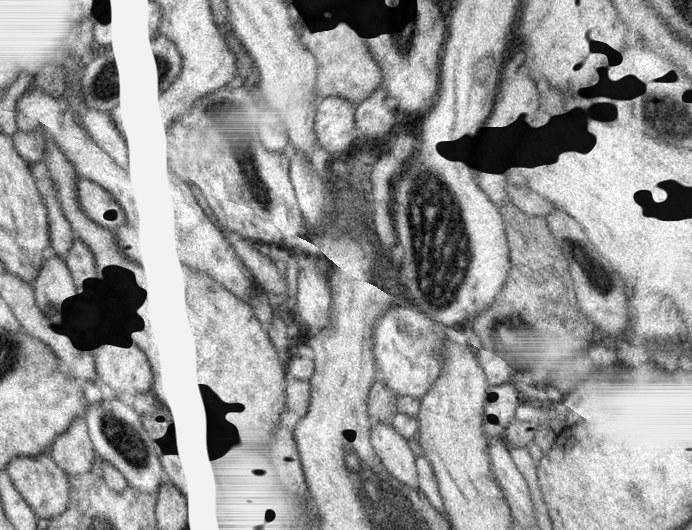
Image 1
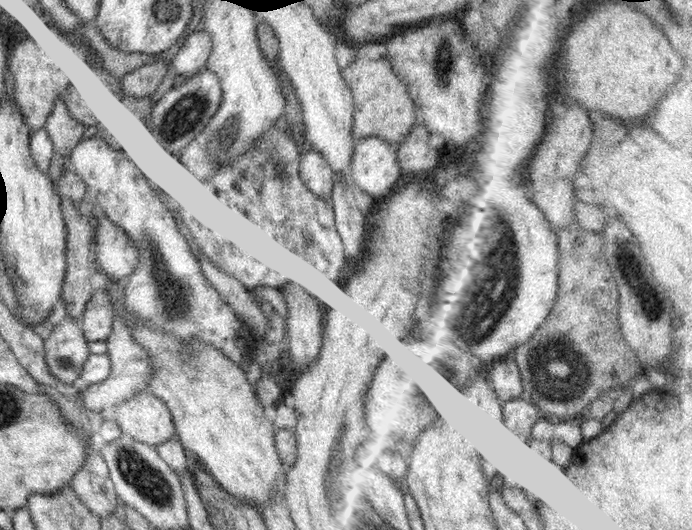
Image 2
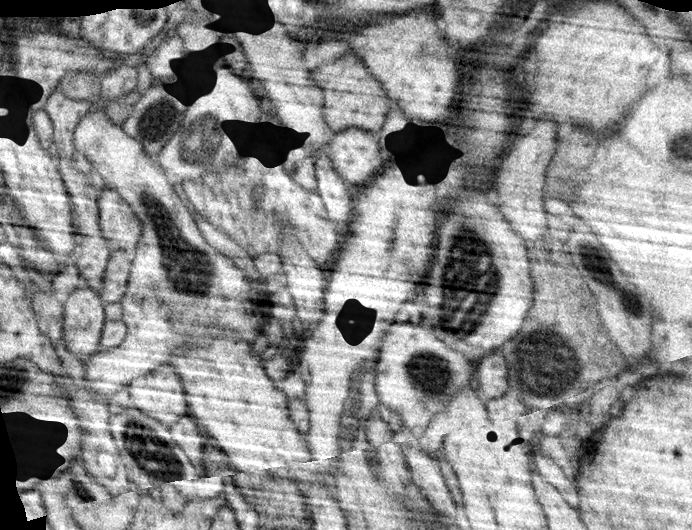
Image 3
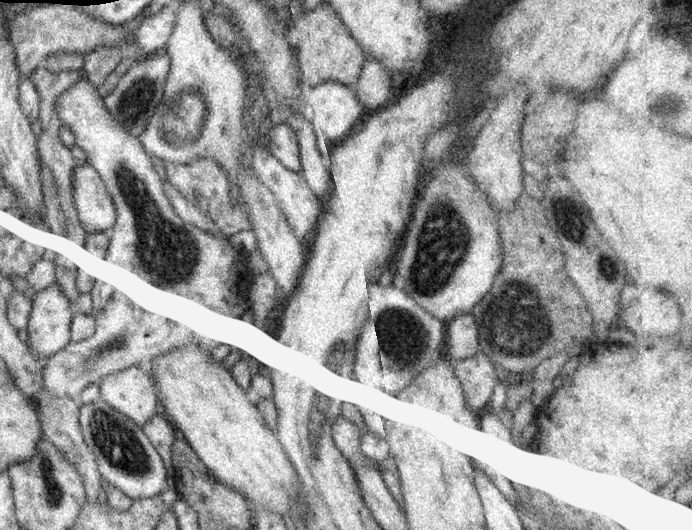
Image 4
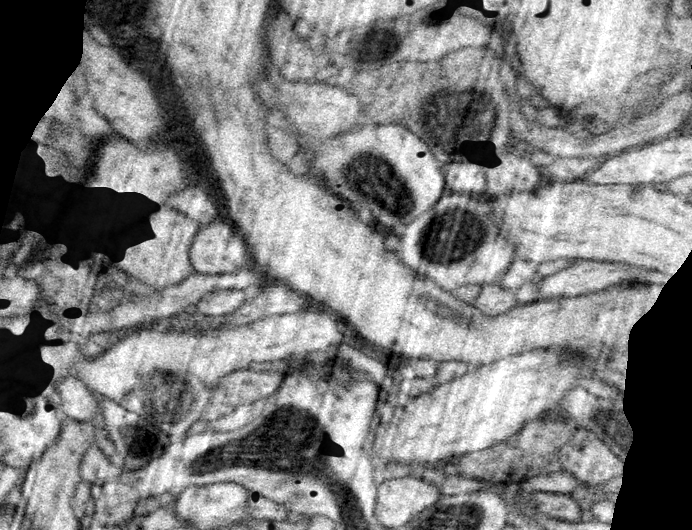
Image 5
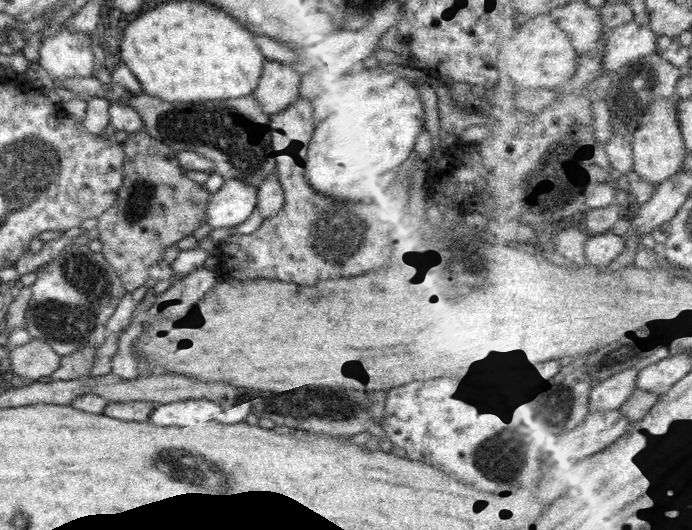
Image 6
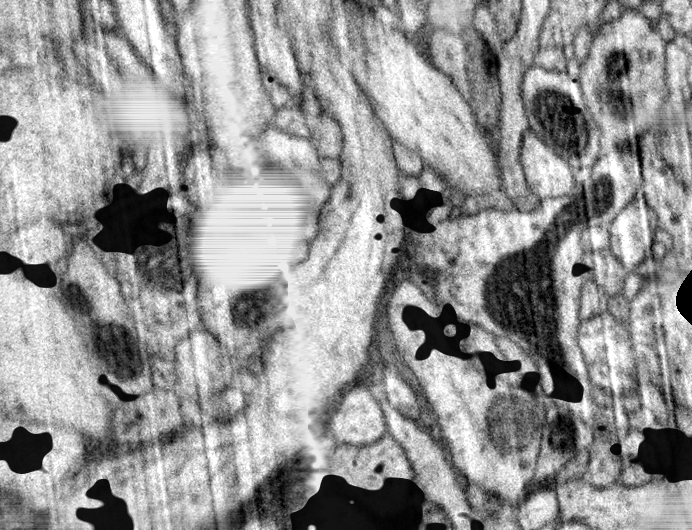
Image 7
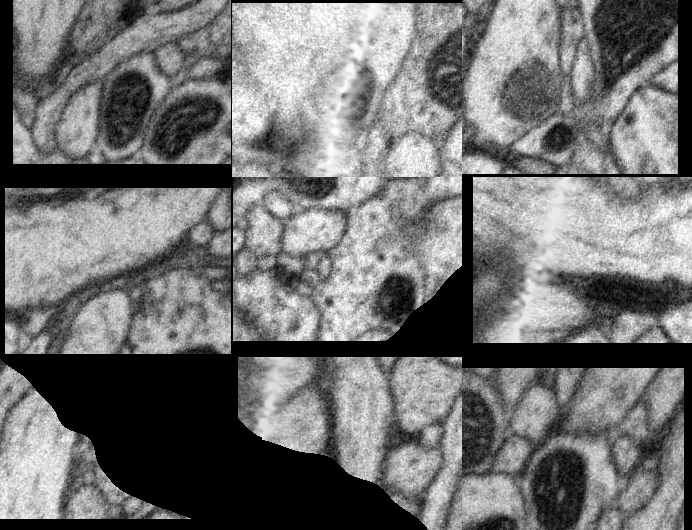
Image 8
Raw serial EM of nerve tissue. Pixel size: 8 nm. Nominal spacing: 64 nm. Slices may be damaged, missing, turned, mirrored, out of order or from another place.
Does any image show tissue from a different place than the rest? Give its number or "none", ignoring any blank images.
6

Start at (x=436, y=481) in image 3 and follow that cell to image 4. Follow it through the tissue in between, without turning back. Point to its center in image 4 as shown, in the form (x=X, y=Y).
(x=381, y=503)

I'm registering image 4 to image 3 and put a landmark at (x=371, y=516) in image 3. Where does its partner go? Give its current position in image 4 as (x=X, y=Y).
(x=313, y=521)

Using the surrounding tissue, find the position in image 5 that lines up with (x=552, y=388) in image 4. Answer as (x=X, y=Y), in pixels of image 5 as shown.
(x=538, y=104)

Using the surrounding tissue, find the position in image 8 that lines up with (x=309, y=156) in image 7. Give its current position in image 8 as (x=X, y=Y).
(x=607, y=494)

